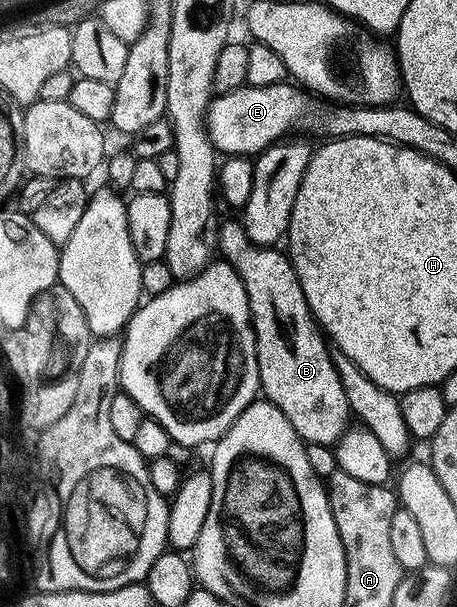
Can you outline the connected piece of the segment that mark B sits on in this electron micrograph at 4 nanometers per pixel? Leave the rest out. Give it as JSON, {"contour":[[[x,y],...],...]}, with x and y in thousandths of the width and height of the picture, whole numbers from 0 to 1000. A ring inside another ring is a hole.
{"contour":[[[510,361],[473,372],[470,407],[477,415],[510,414],[497,420],[499,432],[510,435],[540,476],[562,563],[569,649],[606,669],[670,731],[696,730],[726,738],[768,702],[759,649],[729,600],[722,567],[676,511],[630,418],[604,405],[556,404],[536,384],[534,369]]]}

